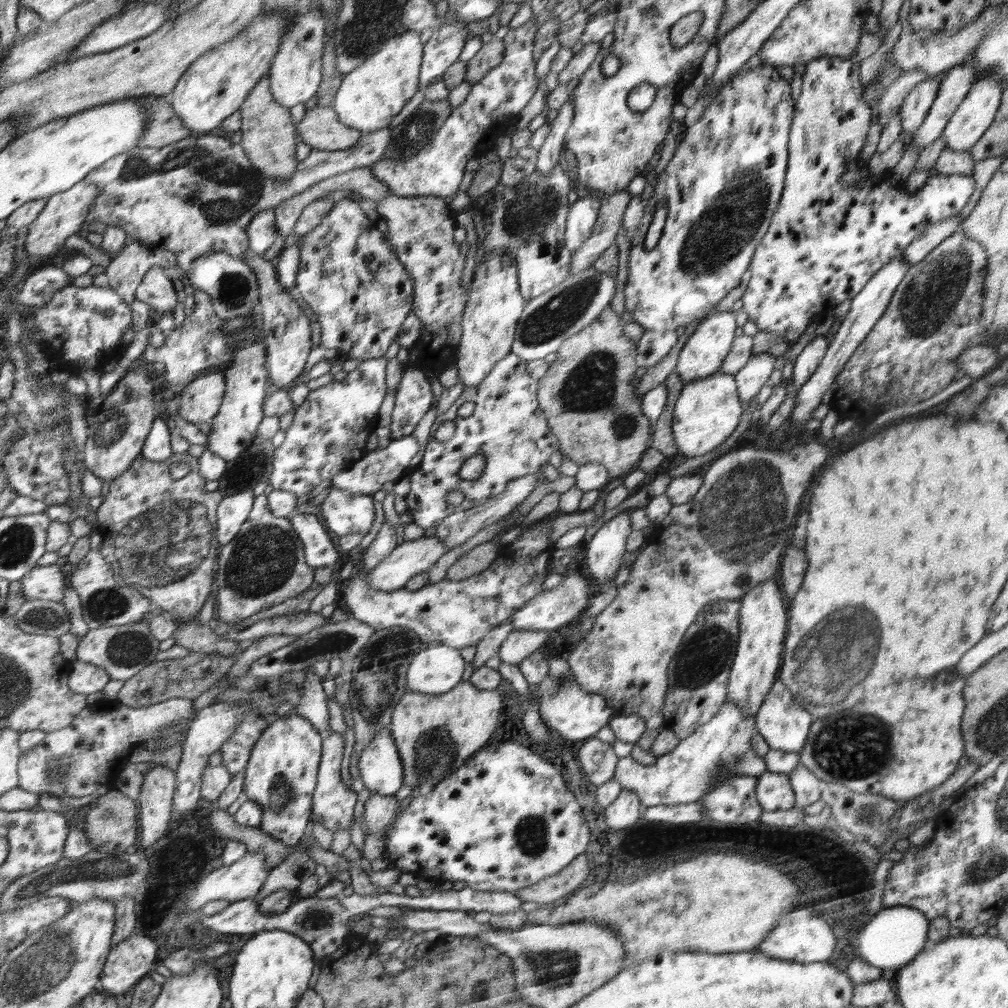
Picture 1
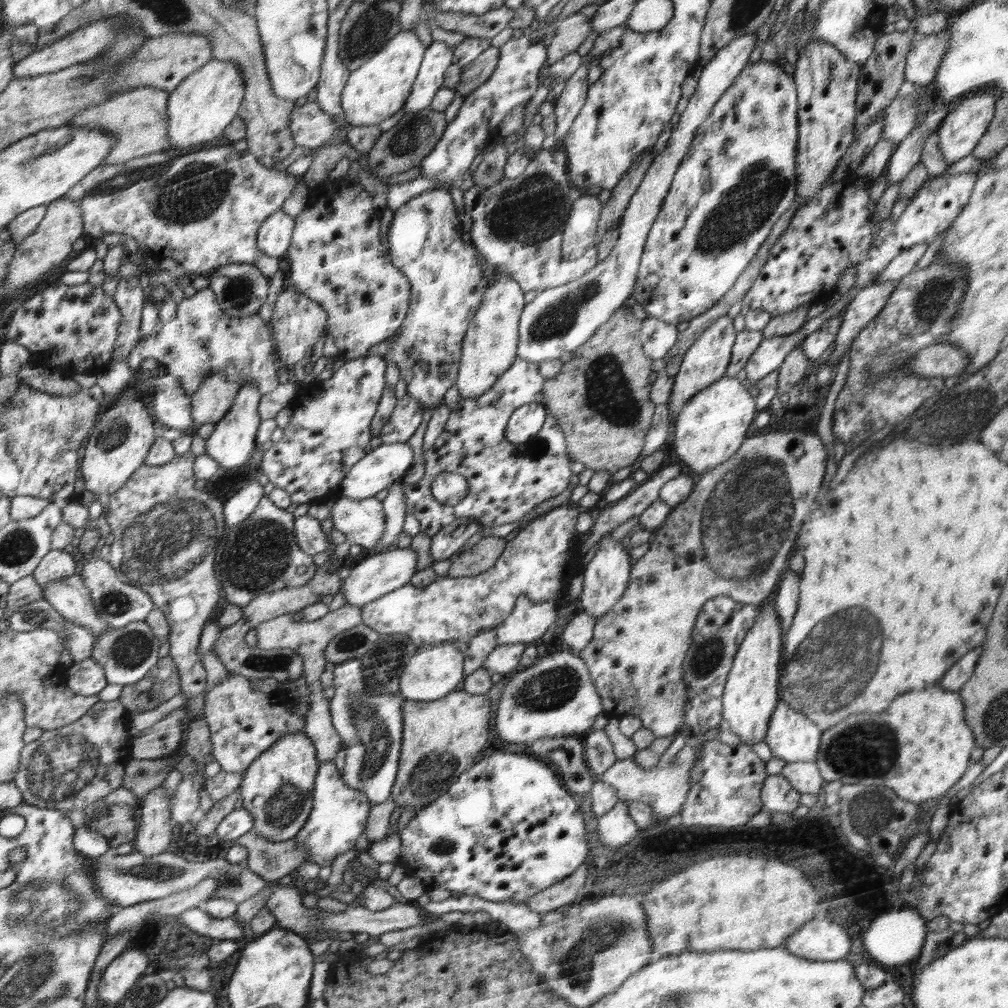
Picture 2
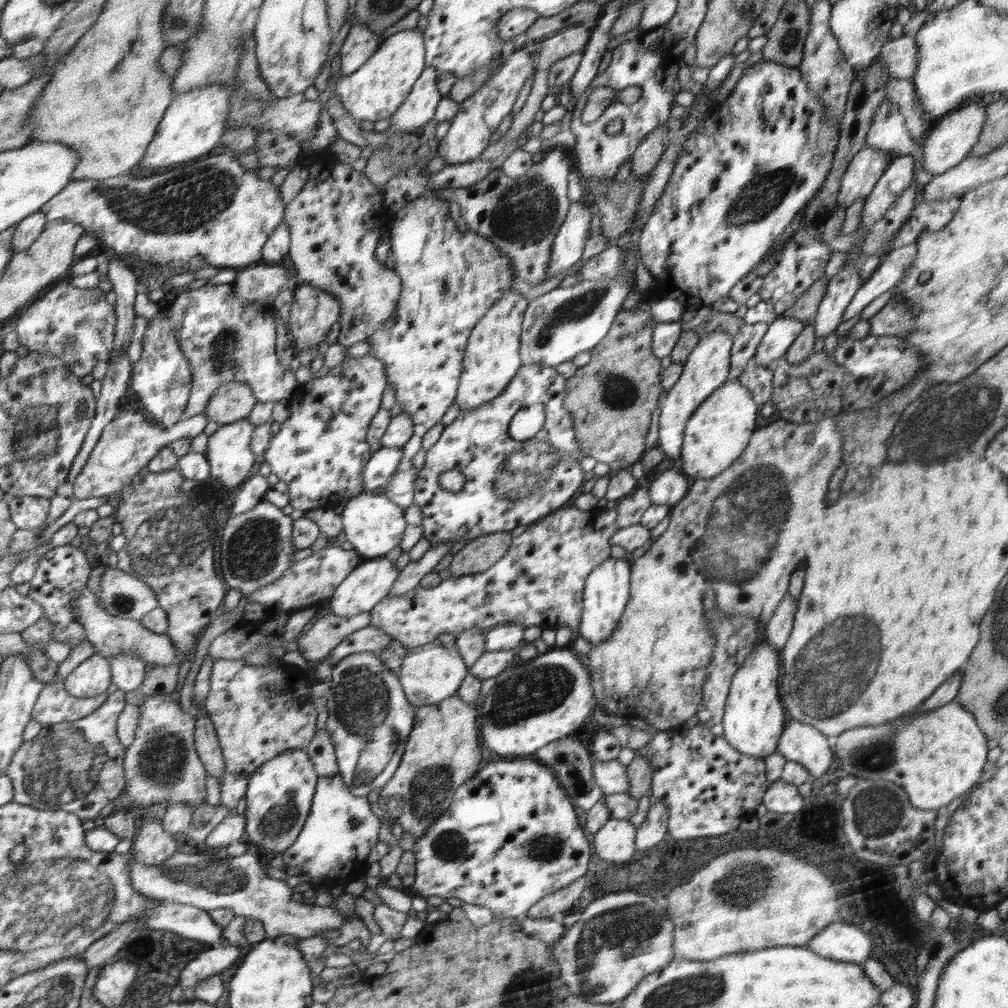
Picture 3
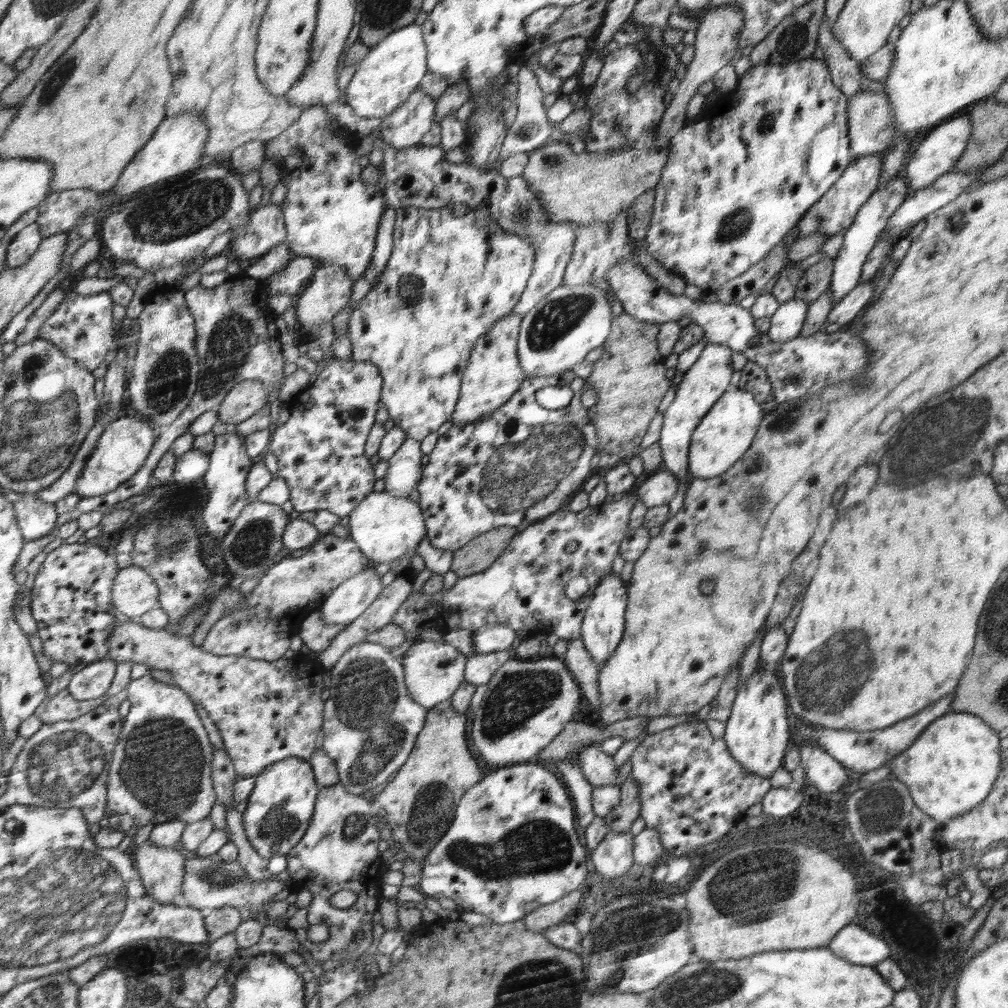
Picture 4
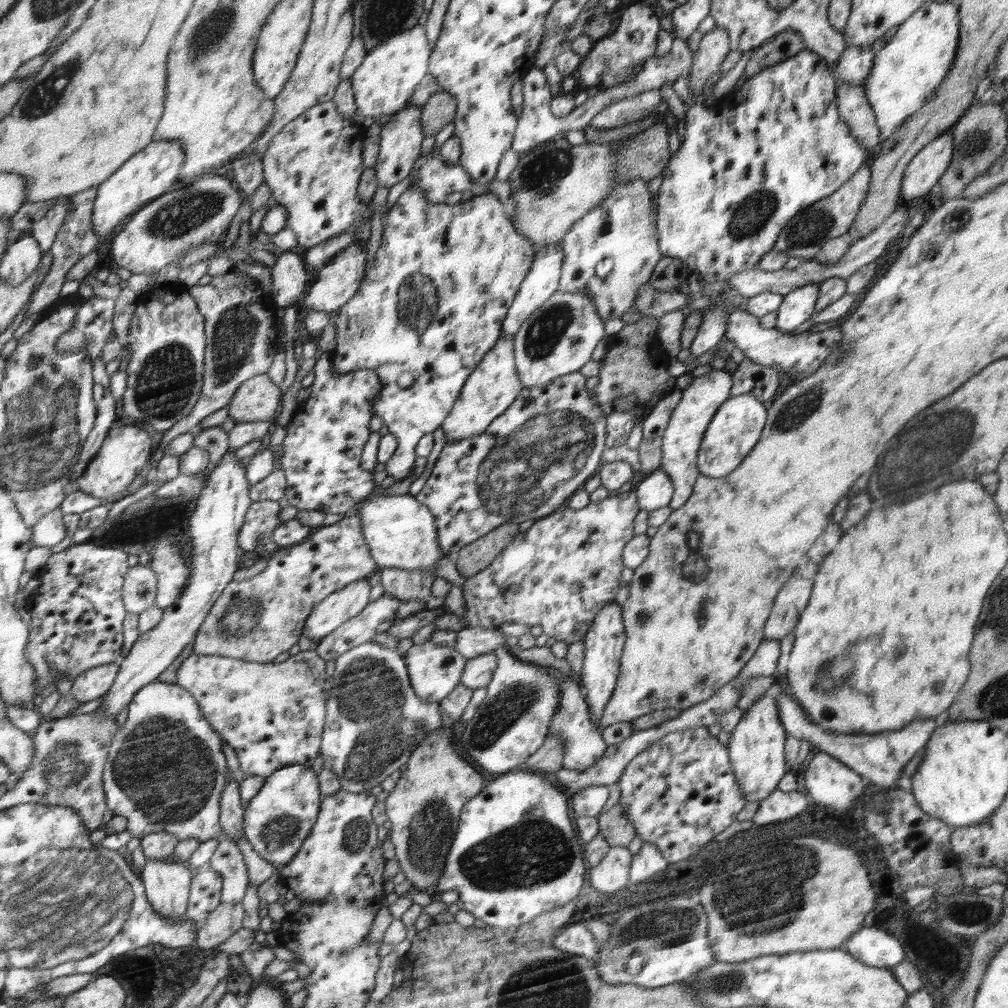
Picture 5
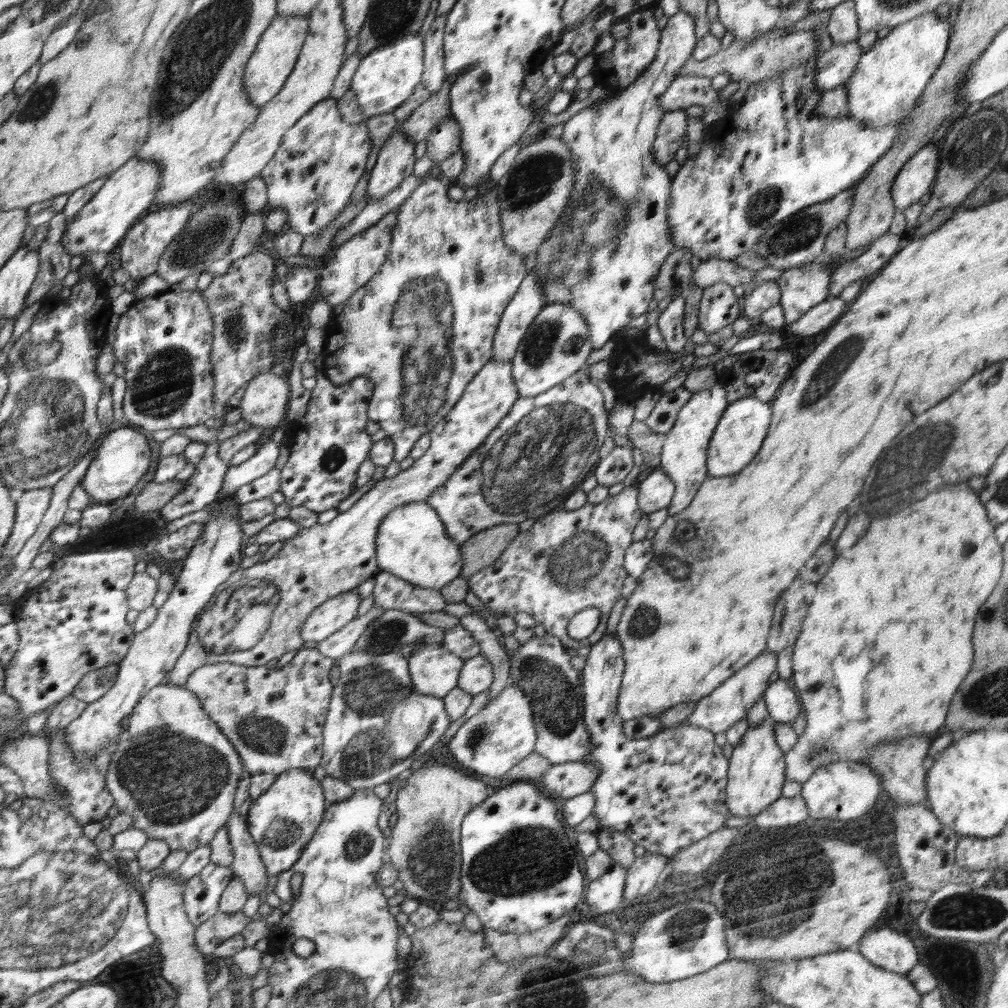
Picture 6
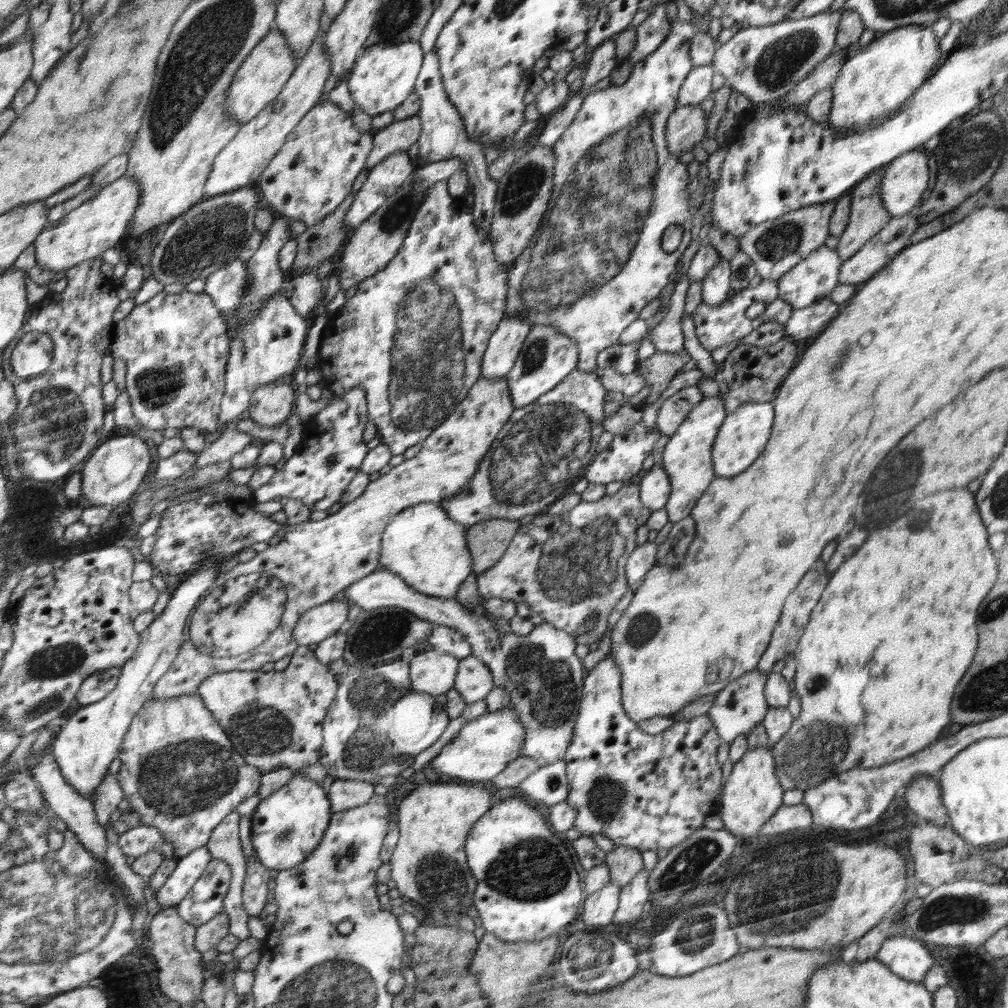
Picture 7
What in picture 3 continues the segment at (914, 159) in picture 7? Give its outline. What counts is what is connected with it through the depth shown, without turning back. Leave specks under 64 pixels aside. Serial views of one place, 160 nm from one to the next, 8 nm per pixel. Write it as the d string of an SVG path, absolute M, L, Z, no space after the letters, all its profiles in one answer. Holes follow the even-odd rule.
M972 103L963 109L955 110L931 126L923 146L923 167L933 176L942 174L956 166L963 158L970 156L971 149L982 136L987 121L987 107L984 103Z

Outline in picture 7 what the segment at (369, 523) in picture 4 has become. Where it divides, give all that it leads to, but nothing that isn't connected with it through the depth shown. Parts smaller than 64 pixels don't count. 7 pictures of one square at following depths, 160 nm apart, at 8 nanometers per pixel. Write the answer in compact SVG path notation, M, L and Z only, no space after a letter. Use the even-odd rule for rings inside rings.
M420 503L392 517L382 544L379 567L399 575L420 594L454 600L460 584L472 574L467 528L450 518L439 503Z

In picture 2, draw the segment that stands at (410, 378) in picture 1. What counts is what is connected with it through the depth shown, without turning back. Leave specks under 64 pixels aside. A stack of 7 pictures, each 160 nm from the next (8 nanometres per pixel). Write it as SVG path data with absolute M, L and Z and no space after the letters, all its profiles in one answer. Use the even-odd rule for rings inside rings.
M408 393L403 398L397 399L389 421L381 428L379 434L381 444L407 442L418 430L424 411L425 406Z

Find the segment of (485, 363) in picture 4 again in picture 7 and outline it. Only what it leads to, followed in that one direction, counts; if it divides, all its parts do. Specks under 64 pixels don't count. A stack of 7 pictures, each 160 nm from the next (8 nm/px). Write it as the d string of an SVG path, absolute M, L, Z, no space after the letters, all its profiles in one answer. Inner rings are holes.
M505 377L479 379L480 386L471 386L468 398L464 397L459 405L451 409L447 418L436 425L431 436L422 442L422 448L414 458L404 459L384 476L370 481L356 500L345 504L326 518L287 525L286 534L279 544L269 546L264 552L258 552L249 562L239 563L230 572L220 574L216 579L218 586L216 590L212 590L212 594L196 608L192 626L189 626L189 639L179 650L171 669L155 687L151 699L167 701L171 698L194 695L203 682L216 673L259 670L266 662L275 663L284 656L290 656L297 649L295 626L304 613L337 599L347 586L368 577L368 574L375 573L380 568L383 534L392 517L396 517L411 506L420 503L440 503L463 493L467 489L468 481L490 452L495 438L515 409Z

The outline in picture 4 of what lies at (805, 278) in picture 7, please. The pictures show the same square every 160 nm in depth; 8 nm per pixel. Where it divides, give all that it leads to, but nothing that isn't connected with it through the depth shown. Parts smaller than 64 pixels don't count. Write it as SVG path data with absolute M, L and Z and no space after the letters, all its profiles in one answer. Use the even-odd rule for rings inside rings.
M792 298L790 301L780 304L770 317L771 323L767 330L770 340L774 343L792 341L802 335L809 308L809 303L804 298Z

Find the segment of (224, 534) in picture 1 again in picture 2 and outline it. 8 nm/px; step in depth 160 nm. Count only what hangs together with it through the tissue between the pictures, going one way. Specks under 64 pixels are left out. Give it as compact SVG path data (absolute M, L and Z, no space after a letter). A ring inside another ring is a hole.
M256 480L250 481L244 488L236 491L236 494L224 503L224 520L227 525L232 528L246 520L264 496L264 487Z

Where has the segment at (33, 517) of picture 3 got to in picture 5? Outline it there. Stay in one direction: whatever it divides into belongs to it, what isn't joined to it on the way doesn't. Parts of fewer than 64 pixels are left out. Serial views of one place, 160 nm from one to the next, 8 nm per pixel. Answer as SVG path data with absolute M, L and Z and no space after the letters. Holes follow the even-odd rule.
M57 508L46 513L34 527L35 545L54 547L68 538L70 530L65 523L65 512Z

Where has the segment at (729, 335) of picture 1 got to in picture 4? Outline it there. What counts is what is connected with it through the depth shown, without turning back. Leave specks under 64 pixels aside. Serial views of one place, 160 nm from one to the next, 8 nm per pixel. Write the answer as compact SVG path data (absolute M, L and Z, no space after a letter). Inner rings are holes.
M704 345L703 351L696 362L681 376L678 377L678 385L674 400L663 413L663 425L660 431L660 448L666 471L670 471L679 480L679 487L674 498L667 504L669 506L668 518L672 518L682 508L688 487L688 453L690 439L693 430L712 405L726 392L732 368L730 368L730 354L732 350L726 345Z

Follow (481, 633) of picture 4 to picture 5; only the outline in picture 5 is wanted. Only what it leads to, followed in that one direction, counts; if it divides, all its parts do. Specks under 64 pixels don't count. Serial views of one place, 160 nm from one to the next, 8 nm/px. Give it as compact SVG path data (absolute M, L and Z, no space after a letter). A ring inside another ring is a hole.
M464 627L457 634L454 647L461 655L464 655L464 658L470 660L481 654L492 653L500 645L504 646L506 637L493 627Z

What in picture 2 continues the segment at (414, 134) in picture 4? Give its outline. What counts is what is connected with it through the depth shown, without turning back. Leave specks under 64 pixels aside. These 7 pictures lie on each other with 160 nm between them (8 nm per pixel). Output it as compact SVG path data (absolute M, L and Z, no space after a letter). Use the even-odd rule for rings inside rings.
M432 41L428 45L427 56L416 78L415 89L411 91L411 97L404 105L404 114L416 114L431 106L436 94L443 89L444 74L453 62L452 52L443 41Z

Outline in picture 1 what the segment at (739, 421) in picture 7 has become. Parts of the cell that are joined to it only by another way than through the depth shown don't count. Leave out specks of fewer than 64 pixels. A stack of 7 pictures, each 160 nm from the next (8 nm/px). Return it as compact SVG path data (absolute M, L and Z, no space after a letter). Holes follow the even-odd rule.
M714 373L710 377L685 383L673 410L673 439L677 450L688 457L702 456L716 450L738 426L742 414L742 399L736 394L733 374Z

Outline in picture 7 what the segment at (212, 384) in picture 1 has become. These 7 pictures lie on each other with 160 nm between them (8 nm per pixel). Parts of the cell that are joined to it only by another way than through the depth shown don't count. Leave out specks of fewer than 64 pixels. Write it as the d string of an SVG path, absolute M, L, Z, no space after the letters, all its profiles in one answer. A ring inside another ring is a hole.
M290 381L271 382L253 394L248 408L249 418L259 425L276 426L292 414L294 400L296 394L290 388Z

